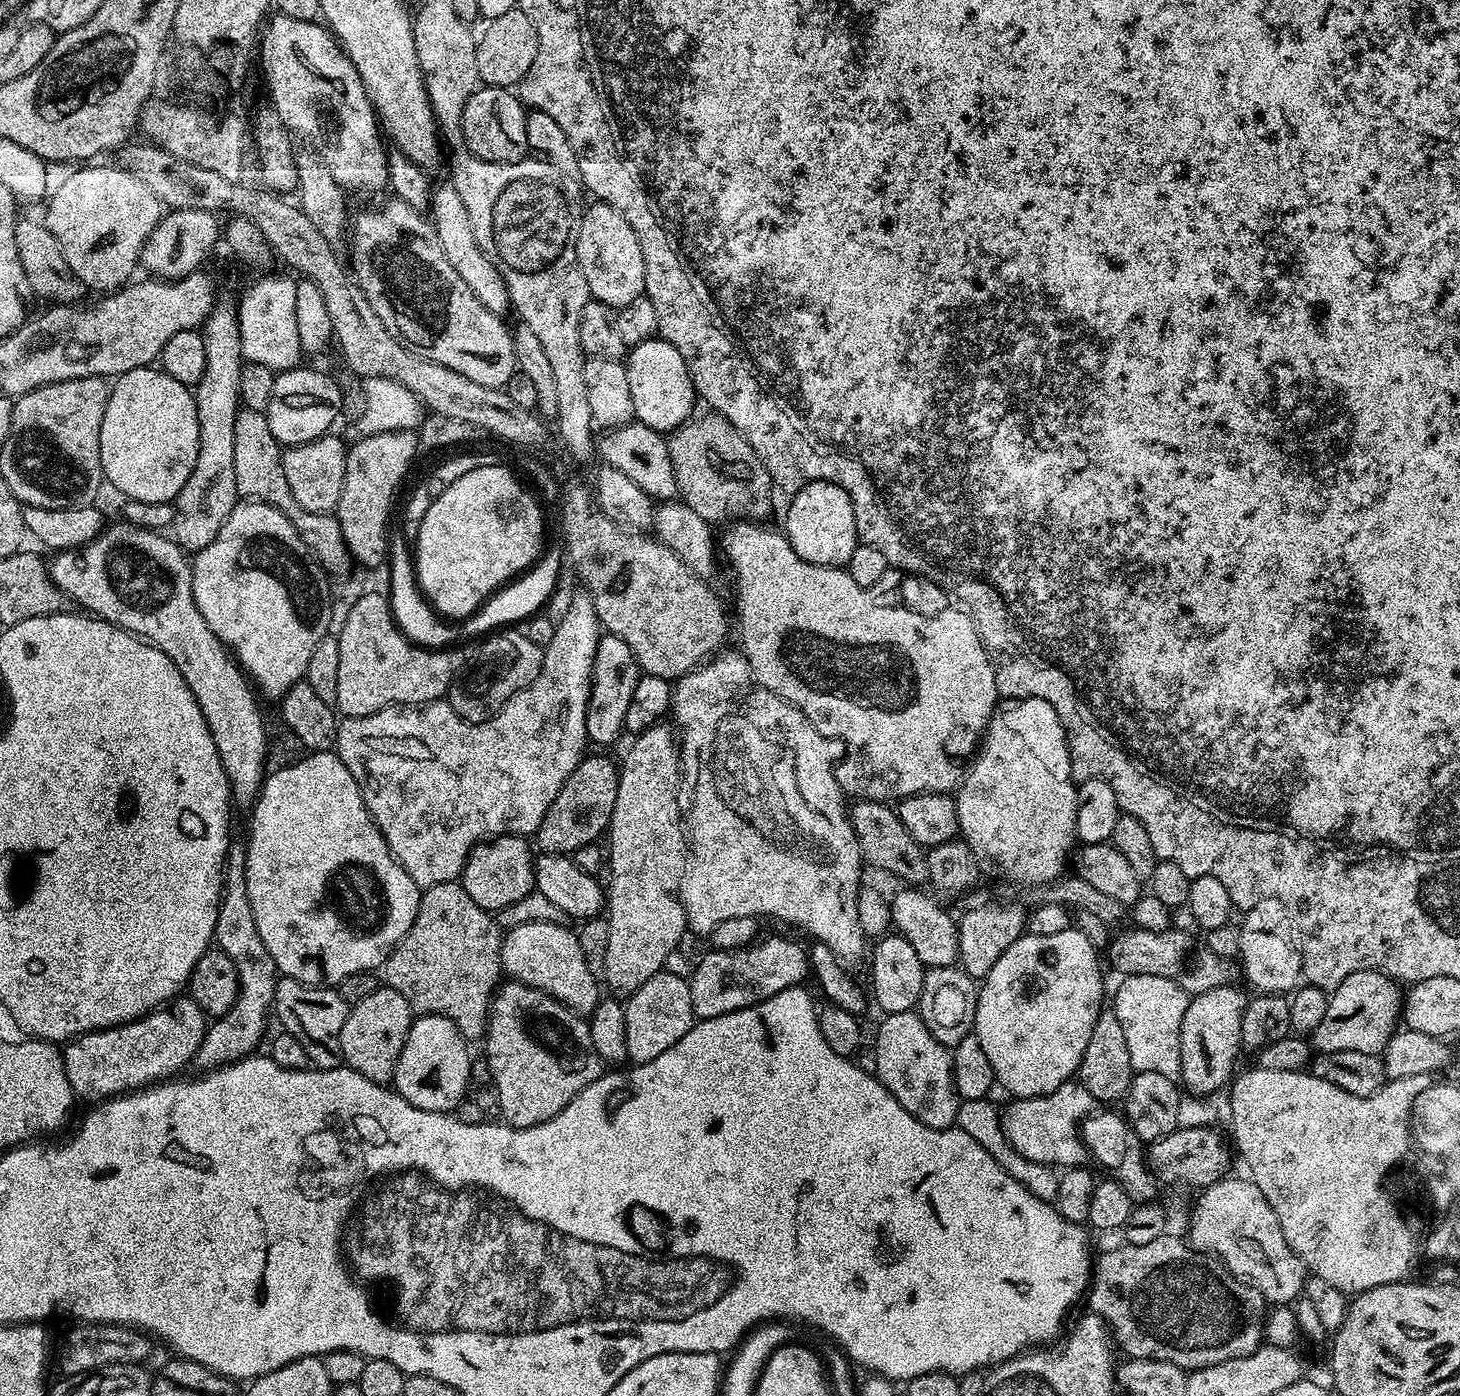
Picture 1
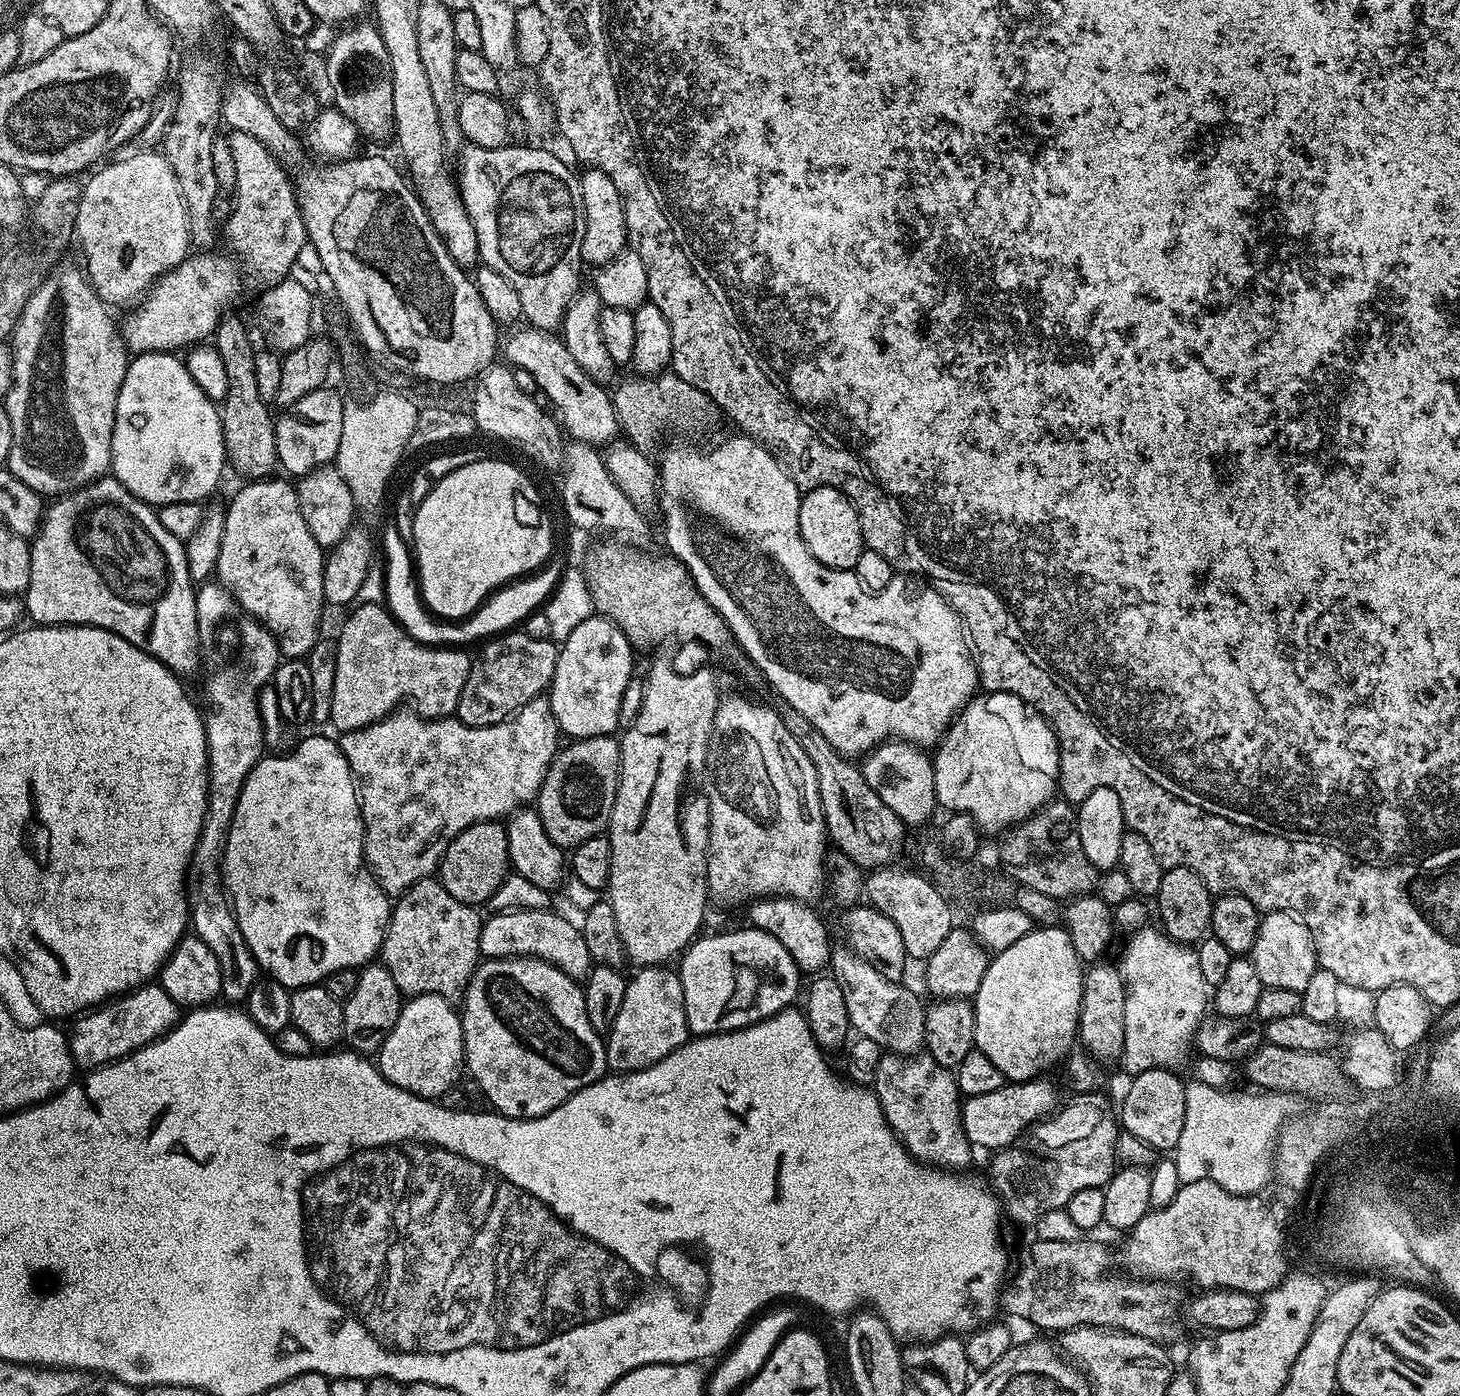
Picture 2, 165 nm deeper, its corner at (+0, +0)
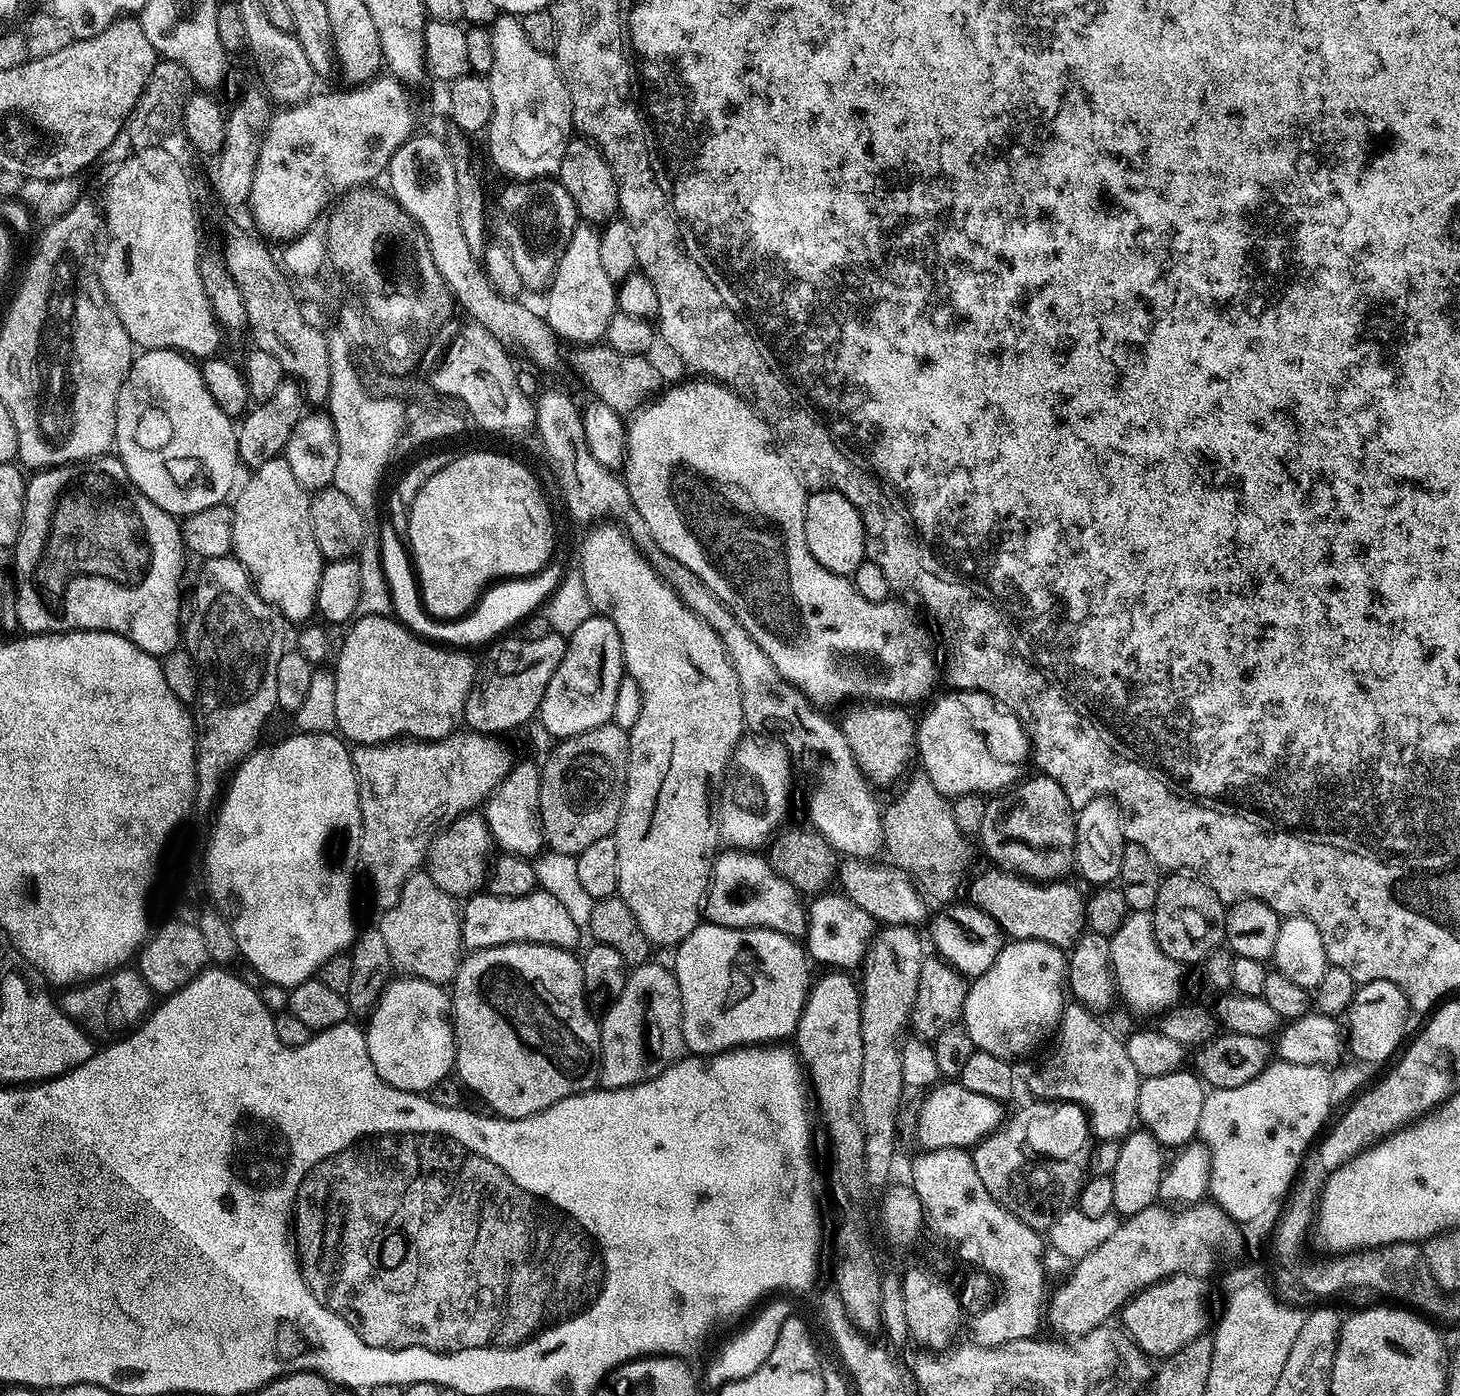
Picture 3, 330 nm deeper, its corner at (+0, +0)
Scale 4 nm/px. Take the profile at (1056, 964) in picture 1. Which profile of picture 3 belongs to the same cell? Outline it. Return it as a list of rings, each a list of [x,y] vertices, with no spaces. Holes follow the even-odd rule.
[[[1012,940],[1005,943],[1001,947],[998,958],[994,958],[994,962],[990,966],[990,970],[986,970],[981,976],[975,977],[971,981],[968,989],[968,997],[964,1003],[964,1015],[962,1017],[962,1027],[970,1034],[973,1045],[979,1051],[986,1054],[994,1054],[995,1056],[1003,1056],[1005,1058],[1013,1058],[1012,1056],[1024,1056],[1048,1031],[1055,1029],[1060,1023],[1060,1017],[1064,1015],[1066,1007],[1066,952],[1065,949],[1056,948],[1053,944],[1046,942],[1038,942],[1037,940]]]

